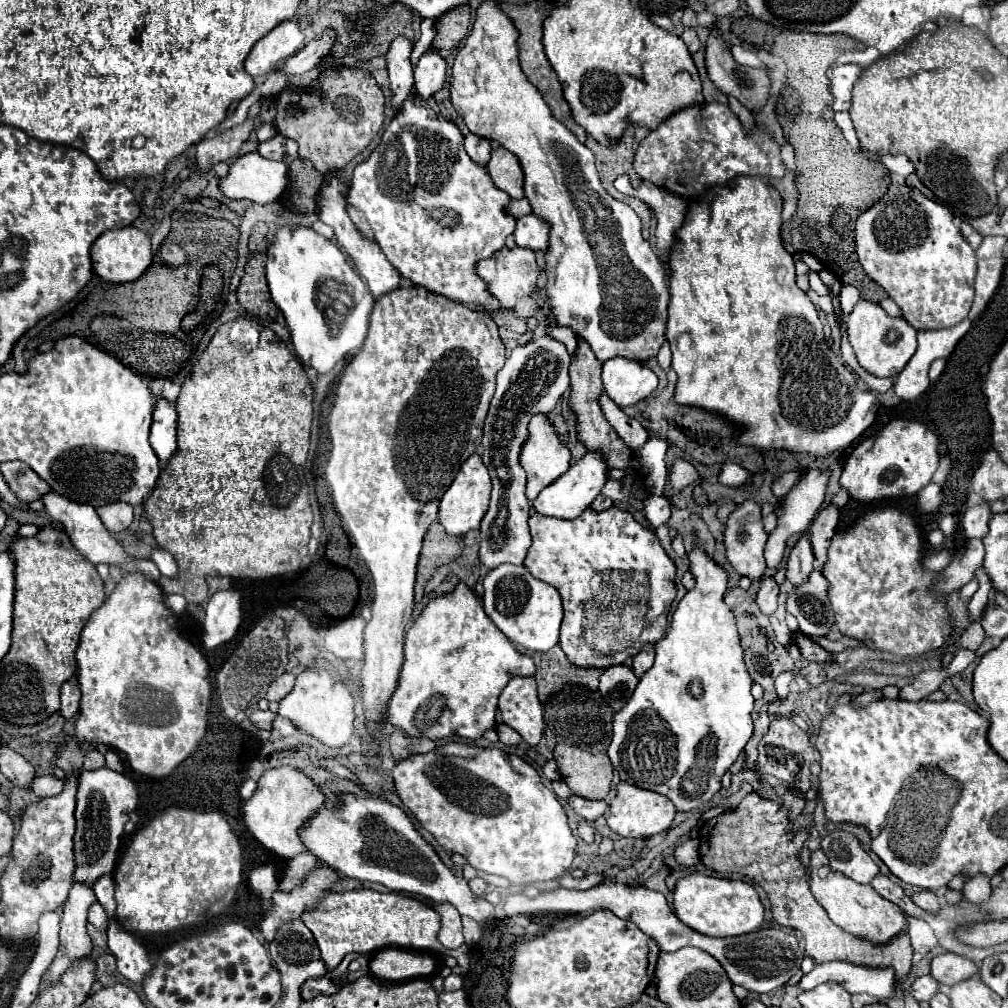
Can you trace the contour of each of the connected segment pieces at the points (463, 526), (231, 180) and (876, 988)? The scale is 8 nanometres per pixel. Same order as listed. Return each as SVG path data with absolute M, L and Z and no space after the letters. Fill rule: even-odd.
M473 453L461 467L459 475L445 491L441 505L439 505L439 523L453 535L467 535L471 529L479 529L483 515L489 509L489 495L491 495L491 477L477 453Z
M255 151L229 165L229 173L219 179L219 189L233 201L249 199L267 205L287 189L287 183L287 167L281 161L263 159Z
M833 961L833 963L821 963L821 965L815 965L813 971L805 973L798 983L798 986L803 991L809 991L821 983L837 983L841 985L845 991L849 991L851 995L853 993L867 993L879 1001L887 999L887 997L899 997L899 993L903 991L897 991L897 979L895 979L895 973L893 969L871 969L871 967L859 967L859 965L853 965L853 963L847 963L847 961Z

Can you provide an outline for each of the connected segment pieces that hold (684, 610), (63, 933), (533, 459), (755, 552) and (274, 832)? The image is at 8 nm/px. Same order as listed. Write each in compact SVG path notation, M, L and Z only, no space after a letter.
M693 543L691 551L689 551L689 571L695 577L695 587L679 601L679 605L677 605L677 609L673 613L673 619L671 619L671 625L667 629L665 637L661 637L655 643L657 655L655 655L653 667L639 679L639 685L633 691L633 697L613 717L613 739L611 739L611 745L609 745L609 759L613 763L613 769L619 773L621 781L633 783L637 787L651 789L651 791L657 791L657 793L667 795L673 801L673 805L677 807L677 811L693 811L693 809L699 809L701 805L709 803L711 797L721 791L721 777L729 771L729 767L735 763L735 759L739 757L739 753L745 749L747 741L753 735L753 719L751 719L751 711L753 711L751 683L753 681L751 681L751 677L747 673L747 667L743 663L743 649L739 645L739 633L737 633L737 625L735 625L735 615L733 615L733 611L723 601L723 595L727 591L729 573L721 565L717 565L699 543Z
M73 885L69 897L63 905L61 931L59 931L59 951L41 977L41 985L57 983L63 973L73 965L73 961L81 961L91 955L93 943L87 935L87 909L95 903L95 893L87 885Z
M545 413L533 415L531 421L529 421L529 437L523 443L521 453L519 453L519 463L527 473L527 499L533 501L547 485L551 485L555 479L559 479L563 473L567 473L569 461L571 461L571 453L561 443L561 439L559 439L553 423L549 421L549 417Z
M745 501L731 513L725 529L725 547L727 557L733 569L749 577L751 581L761 581L765 575L765 549L767 533L763 531L759 505L753 501Z
M281 765L277 769L269 769L261 775L257 781L255 795L245 803L245 823L251 831L251 835L271 853L277 857L291 859L297 853L303 853L305 847L299 841L299 827L303 821L313 815L313 809L317 805L325 803L325 793L307 773L303 773L297 767Z

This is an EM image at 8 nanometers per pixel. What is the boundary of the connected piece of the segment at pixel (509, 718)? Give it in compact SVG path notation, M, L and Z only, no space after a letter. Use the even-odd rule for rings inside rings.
M513 677L499 695L499 709L503 723L513 727L529 745L539 743L545 721L533 677Z

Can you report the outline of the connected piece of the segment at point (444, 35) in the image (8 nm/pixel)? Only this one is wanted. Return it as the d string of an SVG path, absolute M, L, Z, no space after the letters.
M459 5L435 21L433 49L453 49L469 33L469 5Z

